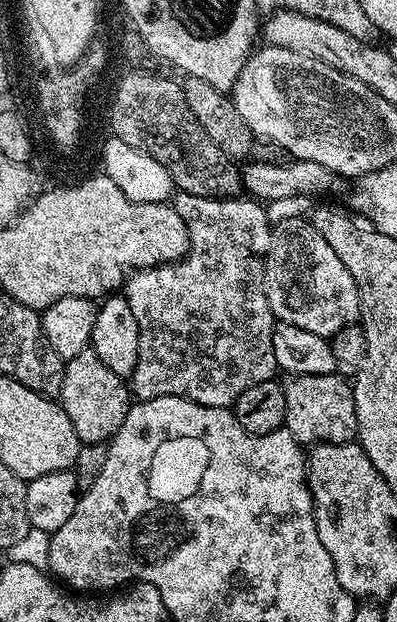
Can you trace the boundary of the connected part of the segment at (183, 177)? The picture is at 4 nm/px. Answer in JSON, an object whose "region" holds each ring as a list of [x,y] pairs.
{"region":[[[159,74],[125,75],[111,102],[110,133],[165,164],[176,187],[184,194],[233,198],[243,190],[240,167],[205,136],[205,128],[197,124],[189,104],[185,104],[183,87],[178,81]]]}

